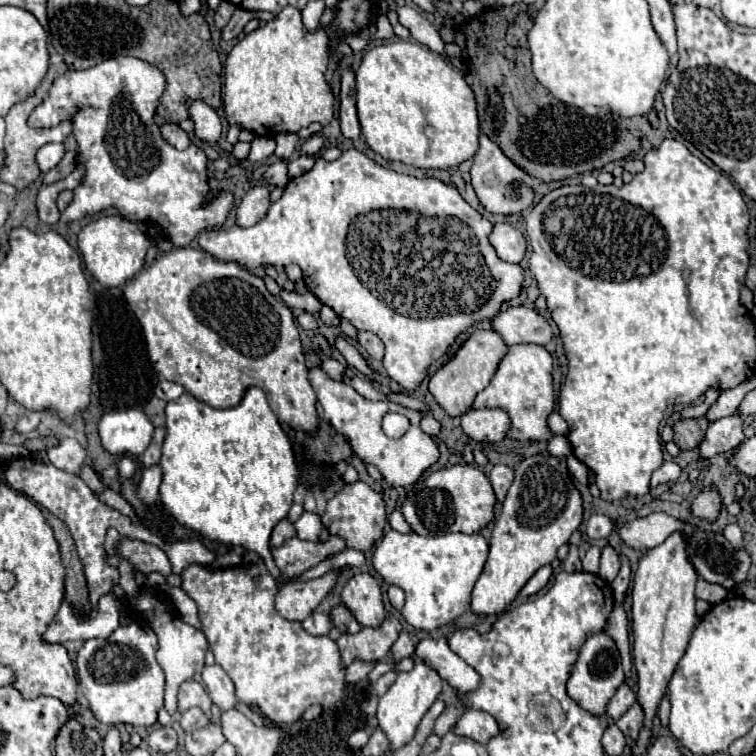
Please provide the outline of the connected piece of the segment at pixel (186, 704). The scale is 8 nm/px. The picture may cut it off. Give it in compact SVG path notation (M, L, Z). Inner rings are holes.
M185 680L179 686L177 698L179 698L179 710L189 710L191 706L203 706L203 710L207 710L207 714L211 710L211 698L201 682Z

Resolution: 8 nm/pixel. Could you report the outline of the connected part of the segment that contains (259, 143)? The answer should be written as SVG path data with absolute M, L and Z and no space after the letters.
M255 138L251 152L245 160L249 162L259 162L259 160L267 160L275 150L275 140L273 138Z

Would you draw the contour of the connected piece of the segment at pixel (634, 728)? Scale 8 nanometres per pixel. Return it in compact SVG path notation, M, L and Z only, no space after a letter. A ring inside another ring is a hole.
M635 702L615 724L619 726L619 730L621 730L627 738L635 740L637 734L639 734L639 730L641 730L641 726L643 726L643 710L641 710L641 706Z

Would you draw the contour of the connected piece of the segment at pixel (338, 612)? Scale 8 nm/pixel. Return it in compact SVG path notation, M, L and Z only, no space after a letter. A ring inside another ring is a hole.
M345 606L333 608L331 620L333 620L333 626L337 626L341 632L359 632L361 630L361 624L355 620L355 616Z

